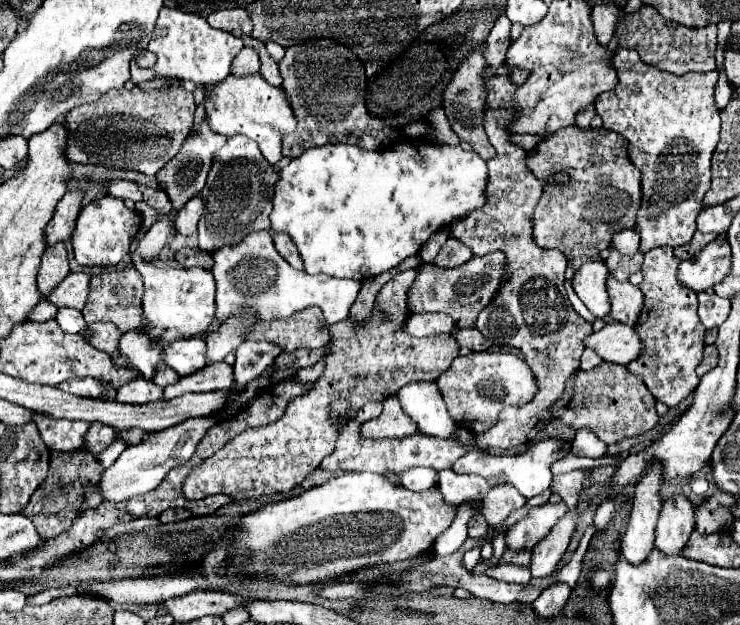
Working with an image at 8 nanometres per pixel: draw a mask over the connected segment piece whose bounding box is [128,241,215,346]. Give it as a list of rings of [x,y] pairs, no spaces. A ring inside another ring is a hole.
[[[132,241],[128,255],[133,260],[135,268],[141,272],[143,282],[145,282],[145,294],[143,294],[143,326],[139,328],[139,332],[147,334],[153,342],[157,342],[159,346],[167,346],[175,340],[187,340],[193,336],[199,336],[207,330],[207,326],[215,320],[215,280],[213,274],[203,270],[203,268],[157,268],[148,263],[142,263],[143,259],[136,253],[137,243]]]

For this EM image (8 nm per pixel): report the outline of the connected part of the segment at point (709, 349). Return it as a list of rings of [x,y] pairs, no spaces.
[[[705,346],[705,352],[703,352],[703,360],[701,364],[697,366],[697,376],[701,378],[703,374],[707,374],[709,370],[713,370],[719,362],[719,352],[715,346]]]

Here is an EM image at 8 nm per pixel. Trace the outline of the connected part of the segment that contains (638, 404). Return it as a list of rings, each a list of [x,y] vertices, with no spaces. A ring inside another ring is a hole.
[[[601,362],[597,368],[591,370],[577,370],[569,380],[563,396],[549,408],[551,416],[563,420],[563,424],[581,430],[591,430],[597,438],[605,444],[617,444],[625,438],[641,436],[657,426],[657,410],[655,398],[643,384],[641,376],[627,372],[627,366]],[[597,408],[597,410],[591,410]]]

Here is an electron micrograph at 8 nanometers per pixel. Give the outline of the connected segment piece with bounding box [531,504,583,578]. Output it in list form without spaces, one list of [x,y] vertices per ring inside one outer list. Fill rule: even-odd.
[[[579,504],[575,512],[567,512],[567,516],[563,516],[563,520],[559,520],[559,524],[555,524],[555,528],[531,550],[531,574],[533,578],[543,578],[549,576],[557,562],[561,560],[561,556],[565,554],[569,540],[577,528],[577,516],[583,512],[583,506]]]

